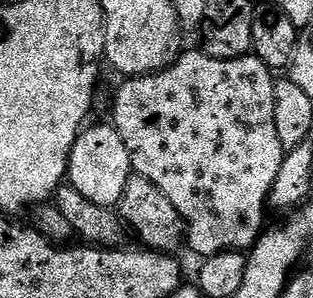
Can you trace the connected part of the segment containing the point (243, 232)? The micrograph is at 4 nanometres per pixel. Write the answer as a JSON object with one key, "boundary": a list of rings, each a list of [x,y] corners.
{"boundary":[[[186,49],[180,58],[170,64],[166,70],[160,70],[154,74],[148,74],[142,78],[130,78],[120,83],[117,90],[117,99],[113,102],[113,118],[111,125],[117,129],[119,136],[123,136],[123,144],[127,144],[127,152],[131,156],[133,173],[151,180],[157,188],[169,200],[175,204],[181,221],[185,224],[185,238],[187,246],[195,253],[201,254],[202,259],[215,256],[224,250],[248,251],[266,229],[265,214],[267,215],[267,203],[271,186],[275,184],[275,178],[279,176],[279,168],[285,159],[283,144],[279,144],[279,132],[275,132],[275,74],[269,69],[263,60],[255,56],[232,58],[231,60],[219,60],[207,56],[200,49]]]}

